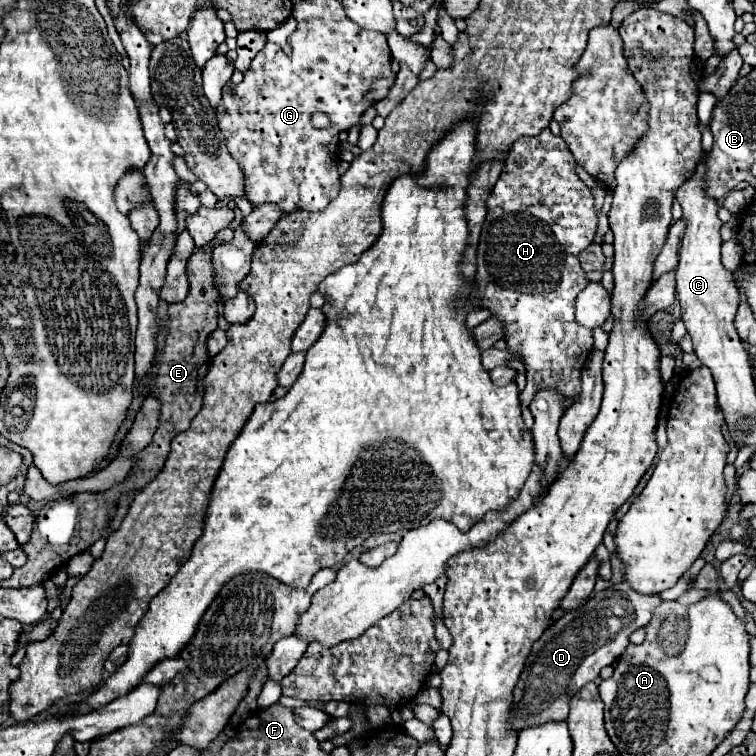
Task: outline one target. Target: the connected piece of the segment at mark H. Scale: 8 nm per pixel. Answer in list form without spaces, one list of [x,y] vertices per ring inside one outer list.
[[[548,128],[546,132],[542,132],[540,136],[532,136],[532,138],[524,138],[524,140],[518,140],[506,162],[504,162],[504,168],[502,168],[502,174],[496,182],[496,186],[492,188],[488,200],[486,200],[486,206],[488,206],[488,214],[486,214],[486,220],[484,220],[484,226],[482,226],[482,234],[480,234],[480,246],[478,246],[478,272],[476,272],[476,282],[474,282],[474,294],[478,296],[478,308],[486,308],[492,312],[494,318],[498,318],[502,324],[504,324],[504,340],[508,344],[508,350],[510,352],[516,352],[524,366],[526,366],[526,388],[522,390],[520,394],[520,402],[522,406],[530,406],[532,398],[536,396],[536,392],[540,390],[556,390],[560,392],[562,396],[576,396],[582,388],[582,382],[580,382],[580,374],[582,374],[582,368],[592,352],[592,330],[590,328],[584,328],[582,324],[576,322],[574,318],[574,300],[576,296],[586,288],[588,280],[584,278],[584,272],[580,268],[580,262],[578,262],[578,254],[588,248],[594,240],[594,234],[596,234],[596,224],[598,224],[598,216],[596,216],[596,208],[594,208],[594,198],[592,198],[592,192],[584,186],[584,182],[578,178],[576,174],[576,160],[574,156],[570,154],[568,146],[564,144],[564,140],[560,136],[554,136]]]

